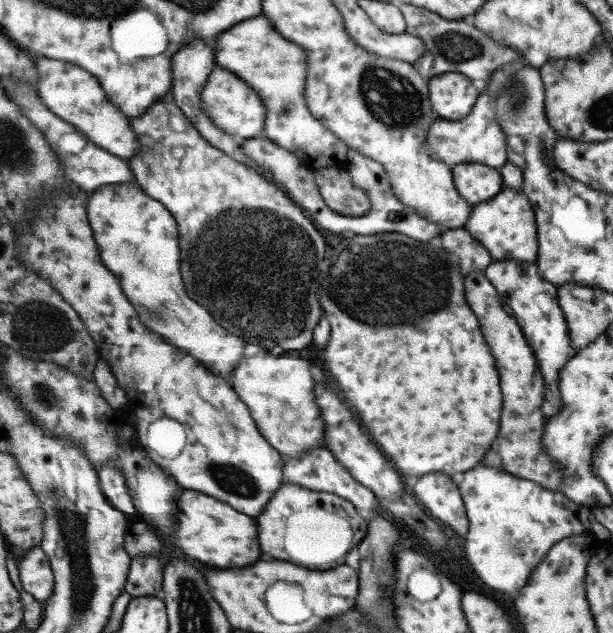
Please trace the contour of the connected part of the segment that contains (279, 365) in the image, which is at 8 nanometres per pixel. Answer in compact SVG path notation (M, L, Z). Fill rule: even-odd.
M268 350L242 358L230 383L246 403L258 429L284 456L297 457L316 447L326 447L326 421L318 410L310 362L280 358Z

